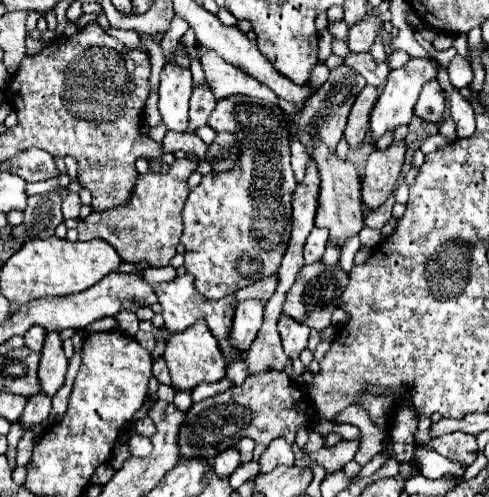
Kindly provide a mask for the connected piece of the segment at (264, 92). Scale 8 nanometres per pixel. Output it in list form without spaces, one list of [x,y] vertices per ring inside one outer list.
[[[200,46],[200,60],[202,60],[206,80],[210,82],[212,94],[218,100],[232,94],[244,94],[250,98],[278,102],[278,96],[268,86],[260,84],[258,80],[252,80],[252,76],[240,72],[240,68],[228,64],[218,52]]]

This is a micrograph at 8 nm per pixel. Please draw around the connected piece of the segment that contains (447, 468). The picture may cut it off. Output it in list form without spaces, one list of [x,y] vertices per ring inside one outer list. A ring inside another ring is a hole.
[[[416,446],[416,450],[414,450],[414,460],[418,462],[420,474],[426,476],[426,478],[430,478],[430,480],[442,478],[444,474],[462,476],[462,474],[466,472],[464,466],[450,462],[448,458],[436,454],[436,450],[434,450],[434,448],[428,448],[428,446]]]

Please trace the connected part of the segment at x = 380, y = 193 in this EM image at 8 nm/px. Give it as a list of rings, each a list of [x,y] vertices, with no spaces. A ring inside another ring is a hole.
[[[404,140],[400,144],[390,144],[384,150],[380,148],[372,150],[366,162],[362,182],[362,200],[366,202],[368,208],[378,208],[394,192],[396,180],[404,166],[404,156],[406,156]]]

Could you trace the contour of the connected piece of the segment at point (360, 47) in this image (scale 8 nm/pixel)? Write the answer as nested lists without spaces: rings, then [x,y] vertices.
[[[366,16],[362,22],[350,28],[348,48],[356,54],[368,52],[376,40],[376,34],[380,34],[382,30],[384,30],[384,20],[380,20],[378,16]]]

